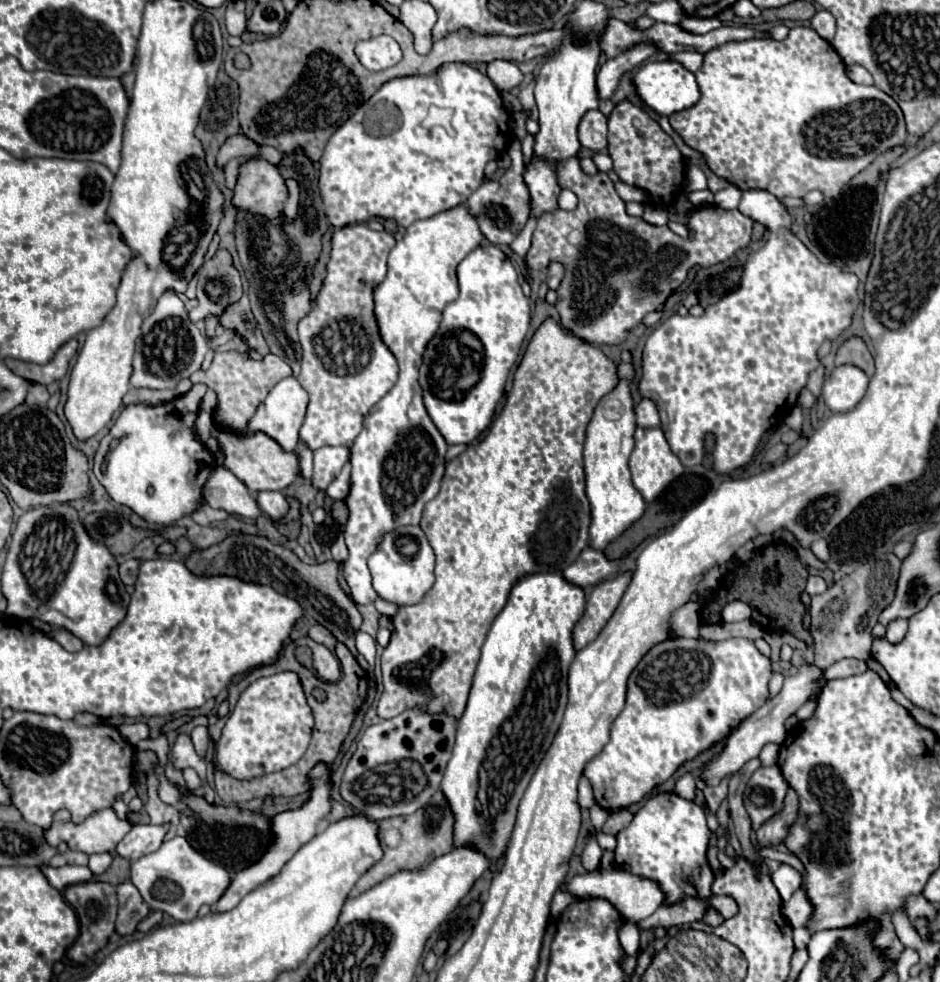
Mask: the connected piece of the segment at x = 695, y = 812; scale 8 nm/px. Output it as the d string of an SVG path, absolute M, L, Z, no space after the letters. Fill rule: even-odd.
M675 793L653 795L617 835L615 865L635 875L655 879L665 893L665 903L677 903L687 895L709 899L713 871L707 863L709 827L705 813L693 801Z

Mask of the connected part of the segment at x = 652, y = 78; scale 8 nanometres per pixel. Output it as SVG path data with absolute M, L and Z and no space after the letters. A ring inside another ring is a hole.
M671 59L651 61L651 63L643 65L635 75L635 87L637 87L637 93L641 95L641 99L645 101L645 105L655 109L659 115L671 115L675 111L689 109L701 97L695 75L689 69L685 69L681 63L671 61Z

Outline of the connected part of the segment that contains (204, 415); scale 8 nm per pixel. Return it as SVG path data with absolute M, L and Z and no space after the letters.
M209 399L207 403L203 403L203 405L201 405L201 411L199 411L199 417L197 417L197 423L195 423L197 437L199 437L203 443L209 441L209 435L211 435L211 429L213 429L215 405L217 405L217 399Z

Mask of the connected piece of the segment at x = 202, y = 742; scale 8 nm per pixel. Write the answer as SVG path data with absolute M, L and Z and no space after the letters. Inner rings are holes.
M197 725L193 731L191 731L191 739L193 739L193 745L195 745L195 751L201 755L201 757L207 757L213 741L211 741L211 735L209 735L209 729L205 725Z

